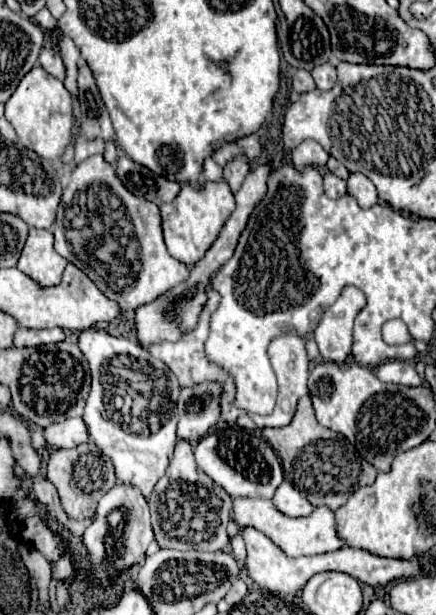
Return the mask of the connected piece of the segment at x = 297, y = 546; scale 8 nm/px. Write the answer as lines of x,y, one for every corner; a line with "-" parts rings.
235,499
233,501
233,521
239,527
255,527
261,533
265,533
277,547
281,547
289,557
299,555
317,555
317,553
329,553
345,547
347,543
337,533
335,515
329,507
317,507
309,517
289,517
275,509
275,505
269,499

